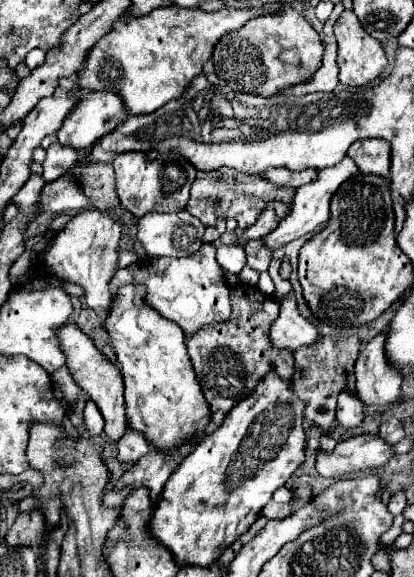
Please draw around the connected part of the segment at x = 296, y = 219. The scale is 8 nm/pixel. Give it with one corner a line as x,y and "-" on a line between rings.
345,157
339,165
335,167
327,167
323,171
319,171
319,179
315,183
309,183
309,185
303,185
297,189
297,195
295,195
295,201
293,201
293,209
291,213
287,213
281,223
271,231
267,233
261,241
267,249
271,251
277,251
281,247
285,247
287,243
291,243
293,239
299,239
303,235
309,235
311,231
319,229
319,225
323,225
327,219
329,219
329,205
331,205
331,197
337,193
339,185
343,185
345,181
349,181
351,177
355,177
359,173
355,161
351,157

